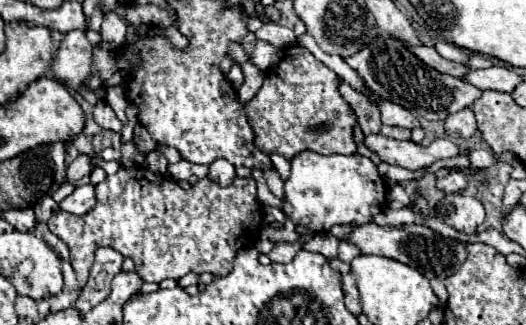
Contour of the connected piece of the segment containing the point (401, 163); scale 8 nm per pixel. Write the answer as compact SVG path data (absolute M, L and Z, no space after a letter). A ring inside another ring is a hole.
M378 133L378 135L364 135L364 145L370 151L374 151L382 161L410 171L428 167L438 159L458 155L458 147L448 139L436 139L434 143L430 143L430 147L422 147L412 141L396 141Z

